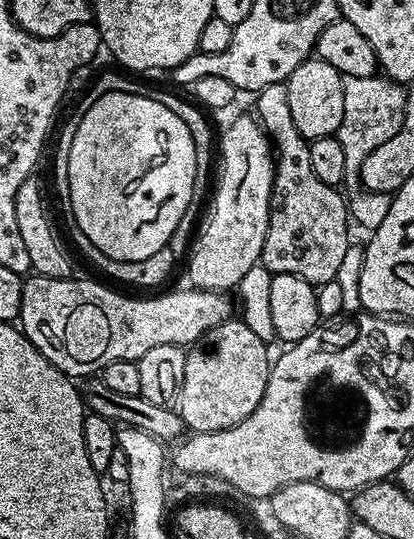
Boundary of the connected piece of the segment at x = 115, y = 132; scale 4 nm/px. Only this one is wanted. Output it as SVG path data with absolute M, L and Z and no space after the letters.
M126 91L107 93L106 96L99 97L90 108L85 109L83 119L79 121L79 129L76 130L75 139L71 144L67 199L73 206L73 219L77 222L76 230L89 237L96 248L101 249L107 257L111 257L115 261L124 263L143 261L143 257L152 257L159 249L169 246L179 221L194 206L193 190L197 187L197 178L199 178L199 172L195 161L195 141L191 137L191 129L187 129L187 125L183 125L182 119L175 117L175 113L171 113L171 109L167 109L167 105L155 101L152 94L136 95Z

